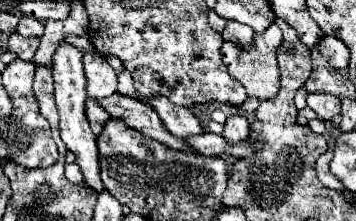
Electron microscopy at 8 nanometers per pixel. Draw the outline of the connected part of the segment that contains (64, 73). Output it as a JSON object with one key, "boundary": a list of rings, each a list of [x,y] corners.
{"boundary":[[[59,44],[55,56],[53,56],[53,78],[55,78],[55,102],[59,110],[59,130],[61,130],[61,140],[65,142],[67,150],[75,154],[75,164],[81,168],[83,182],[95,190],[103,192],[103,182],[99,178],[99,156],[97,156],[97,144],[95,144],[95,134],[89,130],[89,122],[85,122],[85,74],[83,74],[83,52],[75,46],[69,44]]]}

